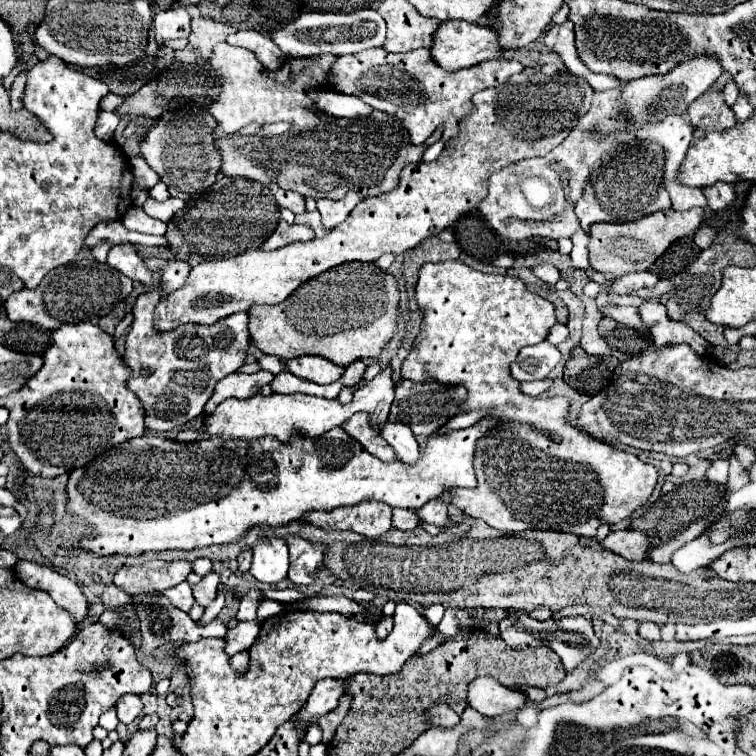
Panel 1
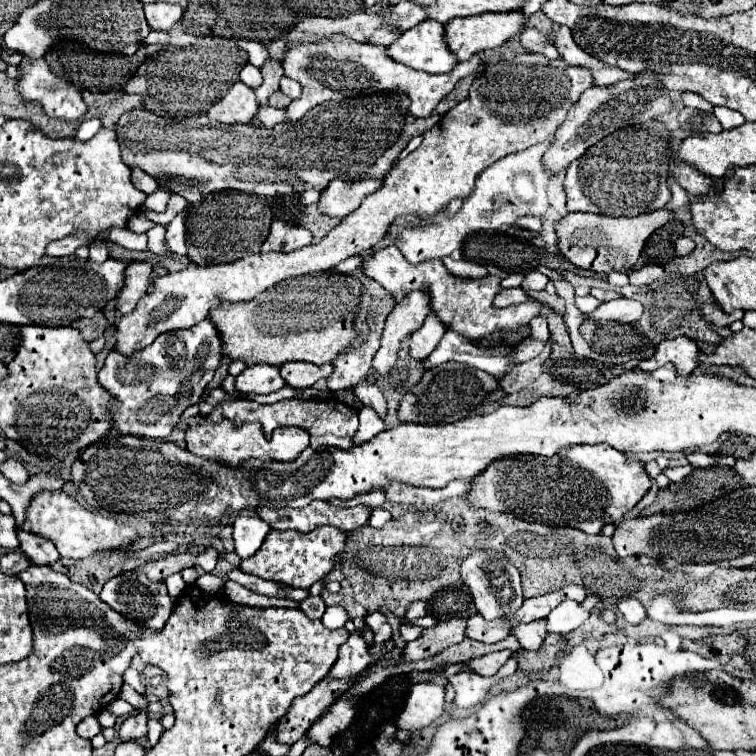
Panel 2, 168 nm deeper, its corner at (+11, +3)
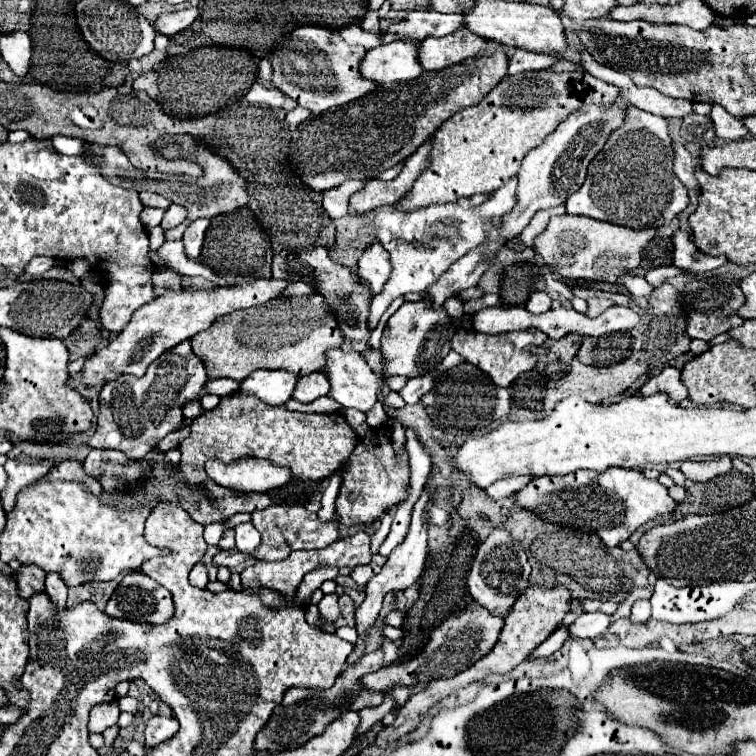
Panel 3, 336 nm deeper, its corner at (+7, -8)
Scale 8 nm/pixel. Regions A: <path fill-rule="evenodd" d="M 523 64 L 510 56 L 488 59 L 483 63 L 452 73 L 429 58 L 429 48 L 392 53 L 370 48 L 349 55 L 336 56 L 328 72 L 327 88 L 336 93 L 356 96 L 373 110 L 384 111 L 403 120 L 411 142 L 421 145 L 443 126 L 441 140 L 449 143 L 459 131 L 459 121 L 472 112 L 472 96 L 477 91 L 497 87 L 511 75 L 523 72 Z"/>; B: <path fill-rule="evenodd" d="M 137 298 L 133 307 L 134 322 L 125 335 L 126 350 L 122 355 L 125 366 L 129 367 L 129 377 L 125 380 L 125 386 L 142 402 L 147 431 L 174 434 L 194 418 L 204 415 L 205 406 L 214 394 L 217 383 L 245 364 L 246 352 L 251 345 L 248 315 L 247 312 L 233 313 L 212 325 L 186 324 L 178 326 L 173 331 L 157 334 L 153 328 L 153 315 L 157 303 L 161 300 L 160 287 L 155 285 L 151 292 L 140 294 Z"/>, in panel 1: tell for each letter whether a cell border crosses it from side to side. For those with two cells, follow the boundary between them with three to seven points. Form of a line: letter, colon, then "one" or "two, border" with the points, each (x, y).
A: one
B: one

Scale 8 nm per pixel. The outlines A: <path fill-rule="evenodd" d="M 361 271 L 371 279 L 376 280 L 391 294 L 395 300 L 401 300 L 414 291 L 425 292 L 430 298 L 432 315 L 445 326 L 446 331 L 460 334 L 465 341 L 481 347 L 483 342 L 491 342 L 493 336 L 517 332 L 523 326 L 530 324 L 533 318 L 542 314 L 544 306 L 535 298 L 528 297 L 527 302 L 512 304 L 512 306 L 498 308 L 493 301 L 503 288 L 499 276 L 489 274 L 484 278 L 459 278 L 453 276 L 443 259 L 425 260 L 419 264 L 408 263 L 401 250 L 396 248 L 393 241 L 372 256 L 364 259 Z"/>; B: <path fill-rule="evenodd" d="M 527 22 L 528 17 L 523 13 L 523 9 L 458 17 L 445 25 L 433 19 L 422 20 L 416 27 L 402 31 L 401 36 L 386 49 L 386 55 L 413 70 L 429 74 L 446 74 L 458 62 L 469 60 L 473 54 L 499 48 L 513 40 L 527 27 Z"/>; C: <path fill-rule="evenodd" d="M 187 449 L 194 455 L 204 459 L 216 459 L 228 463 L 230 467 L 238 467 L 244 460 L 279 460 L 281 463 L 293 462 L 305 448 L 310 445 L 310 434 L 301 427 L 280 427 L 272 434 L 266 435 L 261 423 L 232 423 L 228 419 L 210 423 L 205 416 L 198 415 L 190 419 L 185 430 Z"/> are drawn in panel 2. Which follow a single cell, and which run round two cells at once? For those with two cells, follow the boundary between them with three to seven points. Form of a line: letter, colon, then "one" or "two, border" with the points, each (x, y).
A: one
B: two, border (445, 25), (445, 43), (458, 61)
C: one

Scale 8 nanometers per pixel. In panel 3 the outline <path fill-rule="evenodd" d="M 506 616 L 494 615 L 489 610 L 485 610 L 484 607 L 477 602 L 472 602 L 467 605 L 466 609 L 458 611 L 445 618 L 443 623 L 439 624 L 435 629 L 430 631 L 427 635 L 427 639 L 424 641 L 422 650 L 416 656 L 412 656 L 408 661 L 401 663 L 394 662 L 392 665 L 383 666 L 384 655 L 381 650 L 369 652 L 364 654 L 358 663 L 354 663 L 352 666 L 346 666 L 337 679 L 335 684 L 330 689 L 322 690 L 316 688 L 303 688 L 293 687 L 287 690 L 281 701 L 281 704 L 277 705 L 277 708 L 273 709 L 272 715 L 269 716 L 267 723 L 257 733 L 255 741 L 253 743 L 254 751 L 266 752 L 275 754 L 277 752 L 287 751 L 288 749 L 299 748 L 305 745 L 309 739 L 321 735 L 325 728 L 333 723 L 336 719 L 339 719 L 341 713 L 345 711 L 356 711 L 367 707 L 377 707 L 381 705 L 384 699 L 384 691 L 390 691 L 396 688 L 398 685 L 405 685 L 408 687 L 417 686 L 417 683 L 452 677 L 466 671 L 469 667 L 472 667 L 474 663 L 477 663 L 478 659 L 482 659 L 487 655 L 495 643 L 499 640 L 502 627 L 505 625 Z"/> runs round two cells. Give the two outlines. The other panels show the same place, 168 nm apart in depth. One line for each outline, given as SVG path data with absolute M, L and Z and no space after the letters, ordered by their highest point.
M477 602L467 605L466 609L458 611L445 618L443 623L430 631L424 641L422 650L408 661L394 662L383 666L379 671L362 676L360 682L366 690L384 692L396 688L398 685L408 687L417 686L417 683L452 677L466 671L487 655L499 640L506 616L494 615Z
M381 650L364 654L358 663L346 666L330 689L293 687L287 690L277 708L273 709L267 723L257 733L253 743L254 751L275 754L288 749L299 748L309 739L321 735L325 728L339 719L345 711L356 711L367 707L377 707L384 699L384 692L366 690L360 679L369 673L379 671L383 667L384 655Z

